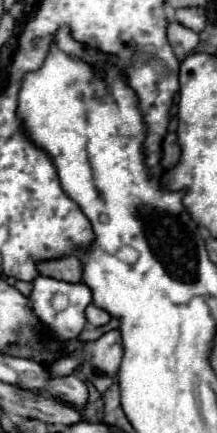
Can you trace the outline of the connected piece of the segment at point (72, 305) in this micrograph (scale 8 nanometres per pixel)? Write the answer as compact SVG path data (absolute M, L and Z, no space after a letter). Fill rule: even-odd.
M38 275L32 283L34 283L34 289L30 293L30 301L32 301L34 315L38 317L42 329L44 329L42 341L54 339L54 341L66 343L66 341L76 339L86 325L84 309L92 301L92 291L88 289L88 285L66 283L66 281L58 281L58 279L52 279L52 277L42 277L42 275Z

